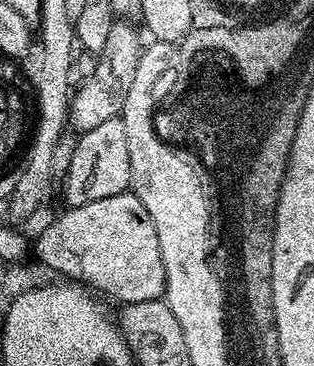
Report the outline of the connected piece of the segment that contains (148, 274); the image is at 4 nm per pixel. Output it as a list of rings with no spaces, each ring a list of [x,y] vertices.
[[[127,191],[64,211],[60,217],[46,226],[37,241],[34,241],[34,255],[37,255],[48,268],[64,274],[61,276],[69,280],[80,280],[93,290],[102,291],[118,299],[121,304],[154,300],[163,296],[166,281],[160,238],[148,219],[146,207],[135,194]]]

